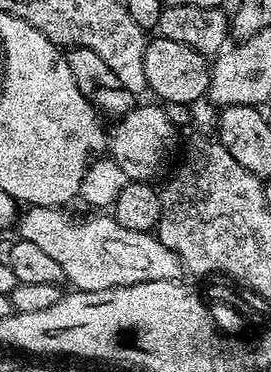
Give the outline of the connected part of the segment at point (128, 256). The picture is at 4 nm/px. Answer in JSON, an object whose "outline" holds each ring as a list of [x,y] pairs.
{"outline":[[[33,207],[19,216],[19,238],[40,246],[58,265],[62,265],[65,280],[77,291],[97,291],[111,287],[138,285],[146,281],[181,278],[182,264],[155,234],[122,229],[111,214],[92,215],[85,223],[64,219],[64,211],[55,207]]]}

